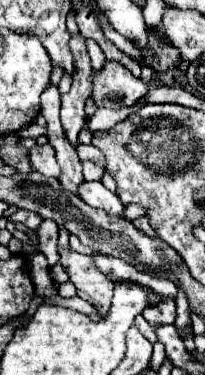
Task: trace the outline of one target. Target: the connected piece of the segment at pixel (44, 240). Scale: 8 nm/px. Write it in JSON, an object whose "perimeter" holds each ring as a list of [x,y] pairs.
{"perimeter":[[[42,220],[42,224],[38,226],[36,234],[40,238],[40,252],[48,258],[48,264],[54,266],[58,262],[58,250],[56,250],[58,224],[54,224],[52,220]]]}

